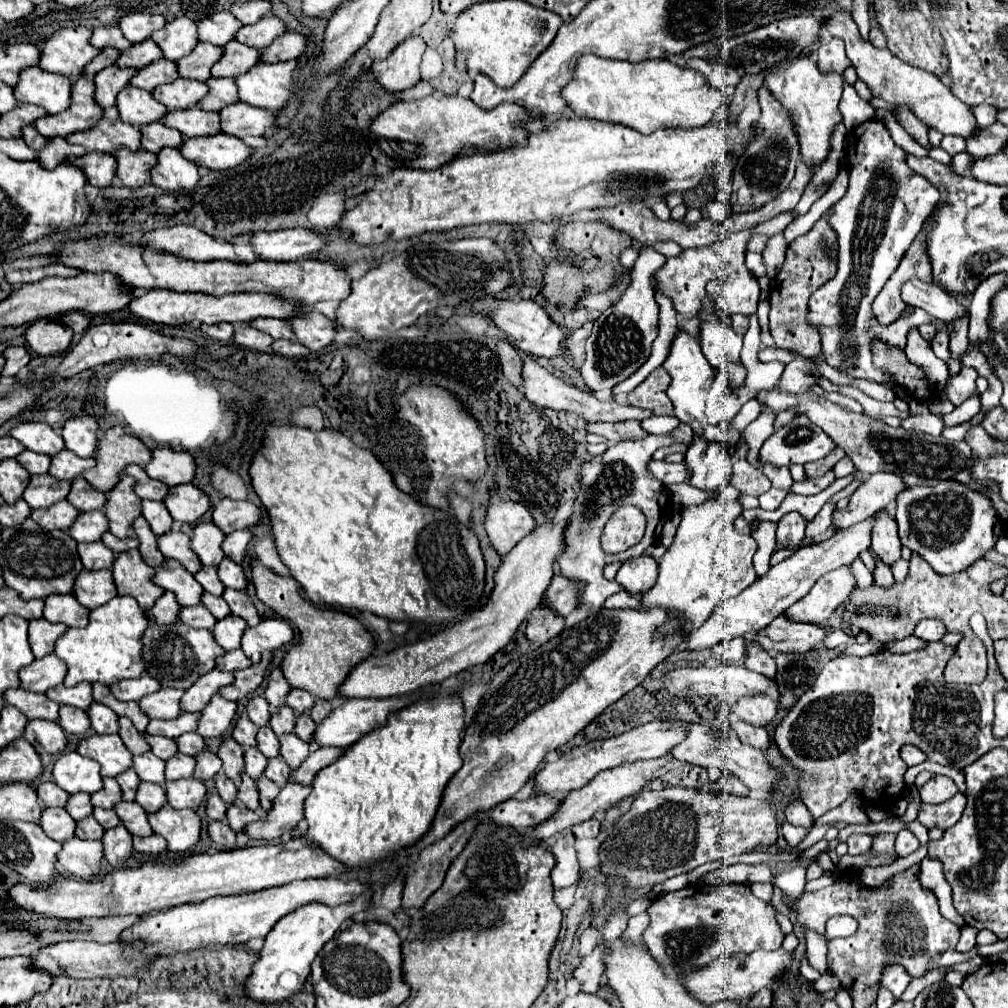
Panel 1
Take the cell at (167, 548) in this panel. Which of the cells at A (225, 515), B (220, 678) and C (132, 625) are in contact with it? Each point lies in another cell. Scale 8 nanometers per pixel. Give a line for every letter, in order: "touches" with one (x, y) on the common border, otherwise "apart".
A: apart
B: apart
C: apart

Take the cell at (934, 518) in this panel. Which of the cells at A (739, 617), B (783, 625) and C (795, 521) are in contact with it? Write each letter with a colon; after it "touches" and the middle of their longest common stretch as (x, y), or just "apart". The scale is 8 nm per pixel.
A: apart
B: apart
C: apart

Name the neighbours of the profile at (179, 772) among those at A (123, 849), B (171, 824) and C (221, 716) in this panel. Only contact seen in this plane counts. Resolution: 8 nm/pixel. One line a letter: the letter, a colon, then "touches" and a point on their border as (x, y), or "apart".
A: apart
B: apart
C: apart

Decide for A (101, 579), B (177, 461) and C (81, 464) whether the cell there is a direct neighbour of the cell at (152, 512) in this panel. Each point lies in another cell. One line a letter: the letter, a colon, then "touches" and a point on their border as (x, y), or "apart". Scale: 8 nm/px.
A: apart
B: apart
C: apart

